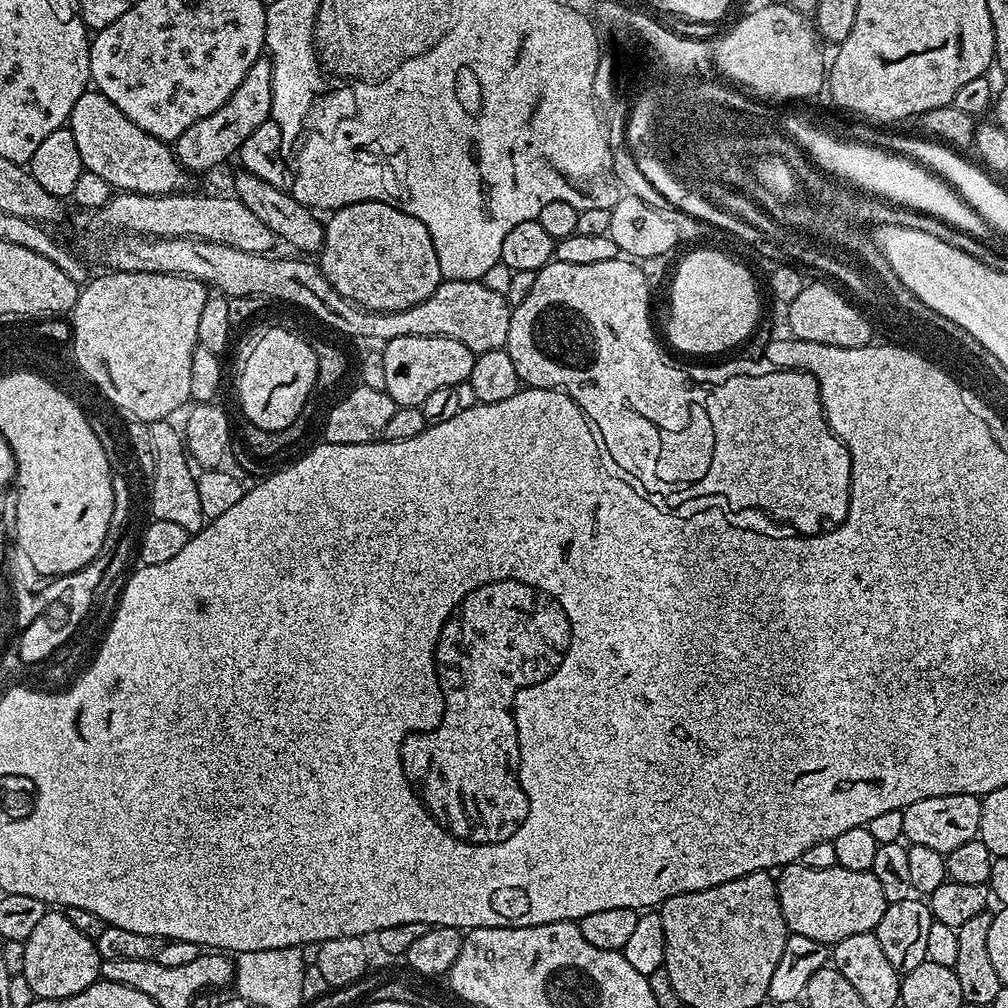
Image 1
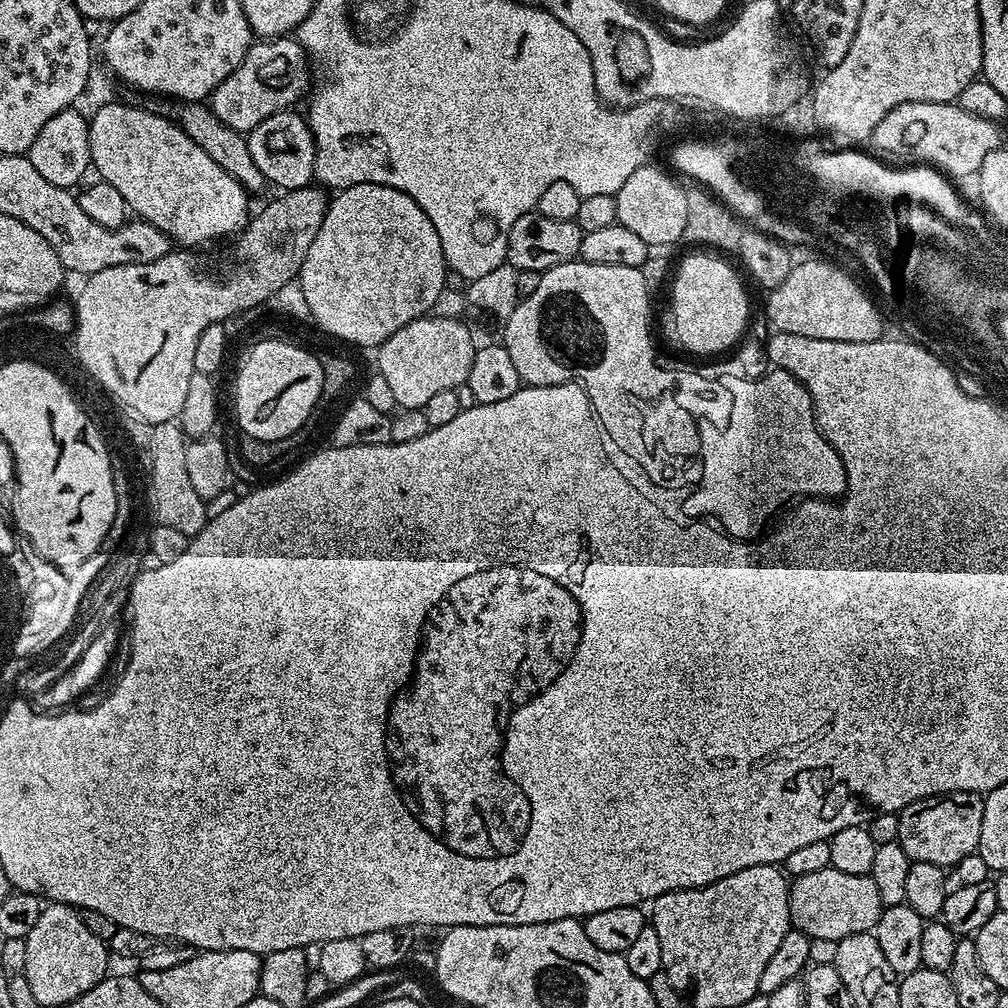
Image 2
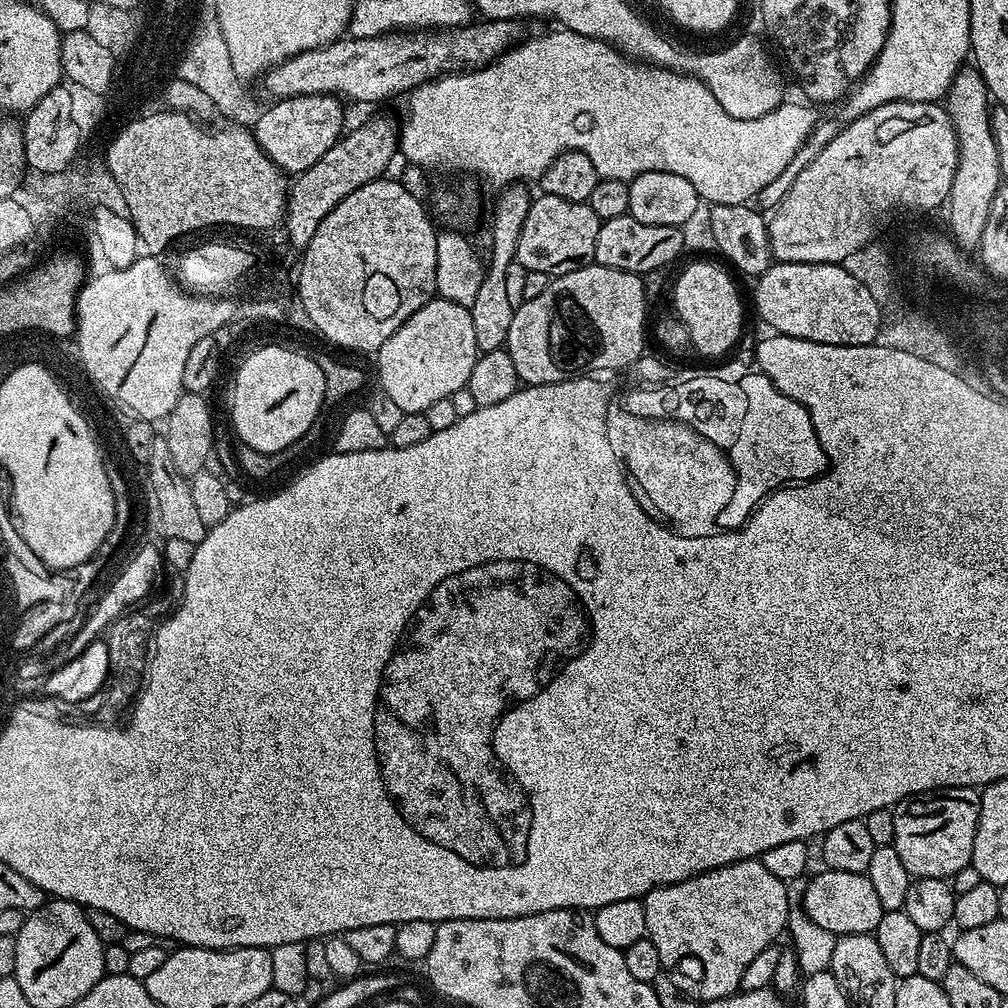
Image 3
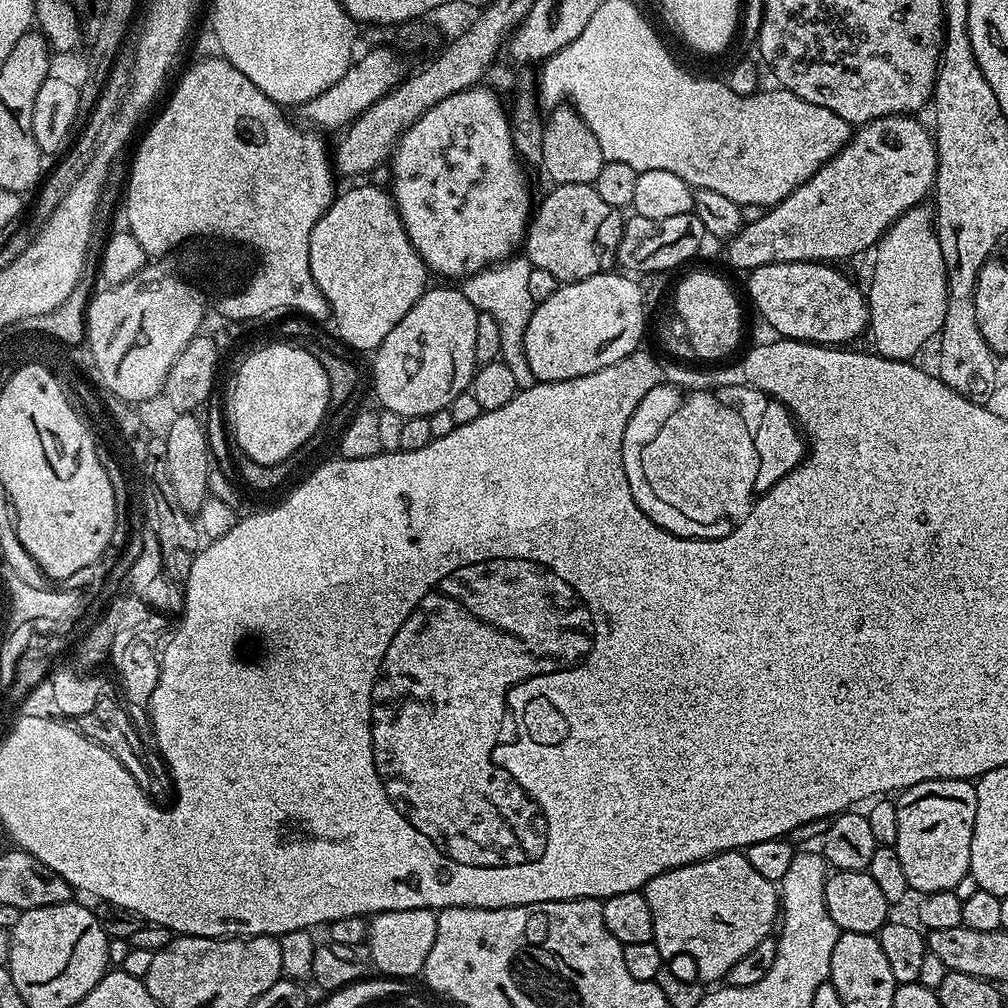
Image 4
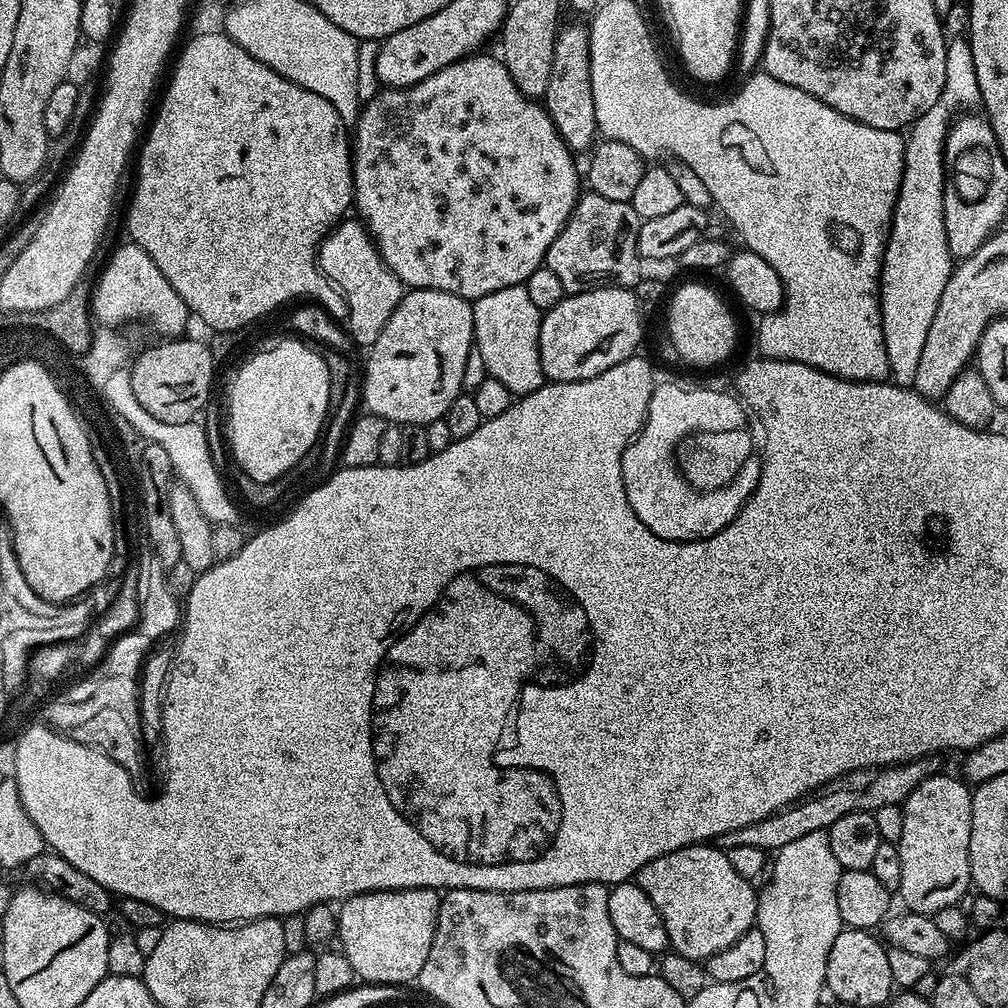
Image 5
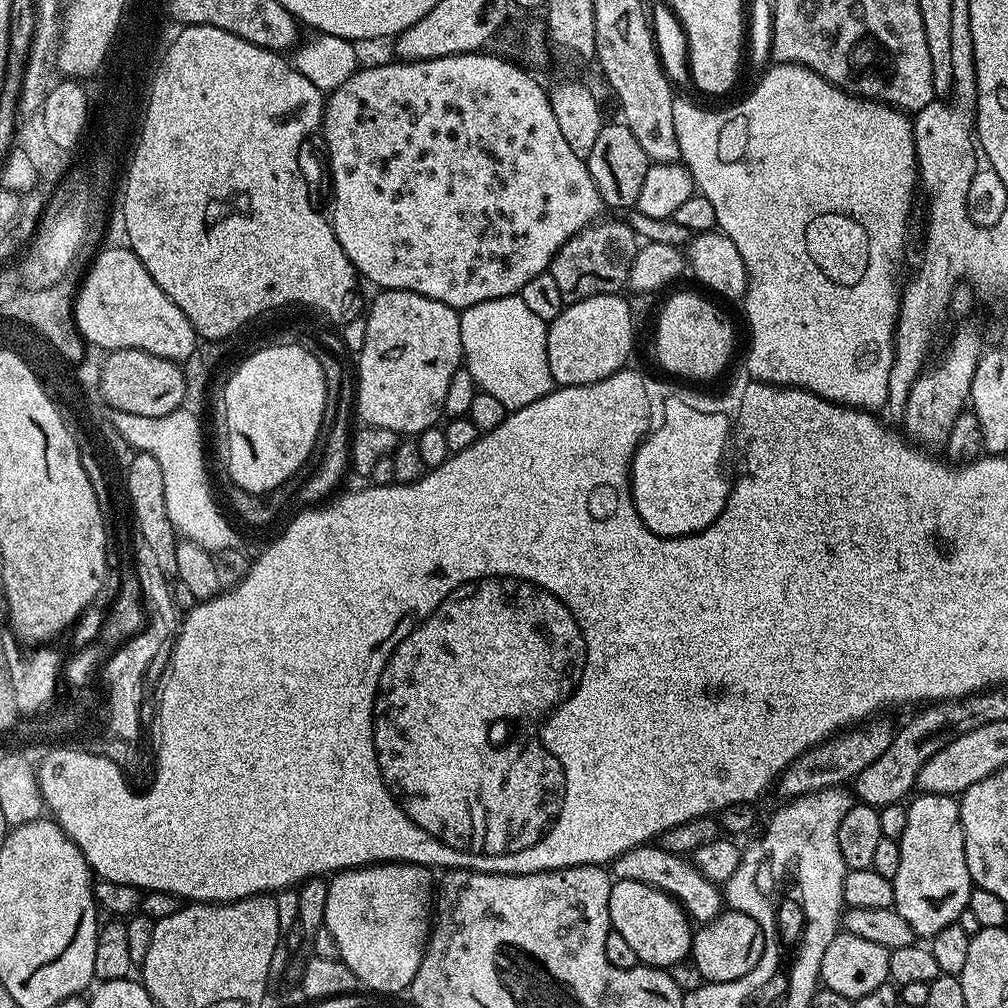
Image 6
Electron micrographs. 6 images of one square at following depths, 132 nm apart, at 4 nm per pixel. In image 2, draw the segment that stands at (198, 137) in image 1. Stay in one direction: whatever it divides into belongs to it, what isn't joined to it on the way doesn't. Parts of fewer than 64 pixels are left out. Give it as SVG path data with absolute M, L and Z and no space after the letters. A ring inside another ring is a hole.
M288 34L279 38L264 38L253 43L247 54L242 58L240 65L213 90L210 97L211 112L235 132L241 134L252 132L254 126L258 126L258 122L266 122L266 118L270 118L270 114L278 114L291 109L295 105L292 103L304 91L306 91L305 93L309 91L307 59L309 60L309 57L306 55L303 46L300 45L300 41Z

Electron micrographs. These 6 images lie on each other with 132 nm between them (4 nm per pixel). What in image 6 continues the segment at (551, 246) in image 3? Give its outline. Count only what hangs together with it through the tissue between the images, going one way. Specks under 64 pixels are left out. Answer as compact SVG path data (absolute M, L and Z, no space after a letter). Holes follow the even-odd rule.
M603 220L593 222L577 236L571 236L552 260L550 271L554 282L558 282L565 301L611 296L619 293L620 287L623 289L628 283L628 275L634 266L638 249L636 232L620 220Z

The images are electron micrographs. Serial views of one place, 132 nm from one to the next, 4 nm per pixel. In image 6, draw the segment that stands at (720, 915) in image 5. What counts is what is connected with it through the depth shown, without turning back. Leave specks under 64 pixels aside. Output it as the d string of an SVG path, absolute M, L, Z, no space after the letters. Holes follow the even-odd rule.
M655 843L644 844L641 848L635 848L624 856L619 856L612 861L610 872L616 880L633 880L653 884L654 887L662 889L684 907L684 911L697 925L712 923L722 912L722 892L717 881L708 880L702 875L687 855L667 852Z

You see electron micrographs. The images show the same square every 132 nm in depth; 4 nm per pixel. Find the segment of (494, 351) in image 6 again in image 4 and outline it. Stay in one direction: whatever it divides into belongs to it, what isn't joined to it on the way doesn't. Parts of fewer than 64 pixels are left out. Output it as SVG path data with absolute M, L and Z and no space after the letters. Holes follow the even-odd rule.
M516 254L504 261L484 268L477 276L469 276L463 281L462 291L466 299L476 307L477 313L493 316L498 322L502 334L500 342L500 359L514 374L517 389L532 387L534 377L524 354L524 334L530 322L534 302L530 298L530 270L532 263L527 255Z

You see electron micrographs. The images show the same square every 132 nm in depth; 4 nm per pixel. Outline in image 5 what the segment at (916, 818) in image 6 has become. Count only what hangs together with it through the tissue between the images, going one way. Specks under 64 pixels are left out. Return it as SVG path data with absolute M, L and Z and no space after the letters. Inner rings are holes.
M945 774L927 776L919 786L905 798L902 805L904 813L900 816L900 865L902 866L902 882L898 896L904 899L903 907L910 912L920 912L924 916L932 916L938 910L946 910L956 906L964 894L969 892L972 884L972 871L968 847L970 846L970 830L972 829L972 792L963 779L955 780Z

